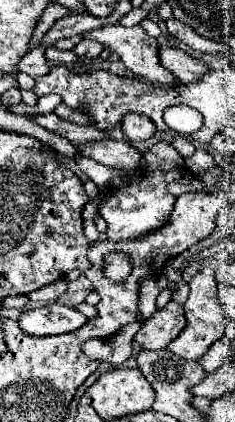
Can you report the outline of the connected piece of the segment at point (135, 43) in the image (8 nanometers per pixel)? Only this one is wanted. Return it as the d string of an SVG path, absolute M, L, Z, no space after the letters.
M108 25L90 33L84 33L84 37L100 41L106 45L108 51L118 53L122 63L138 77L148 79L150 83L164 85L164 87L176 87L180 81L160 65L158 59L158 43L156 39L148 37L146 31L136 27L122 27L122 25Z

